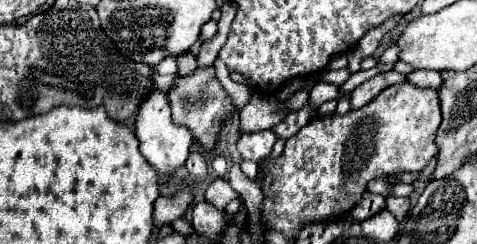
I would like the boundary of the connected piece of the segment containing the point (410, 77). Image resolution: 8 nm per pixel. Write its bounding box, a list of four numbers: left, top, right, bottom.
[406,70,442,88]

